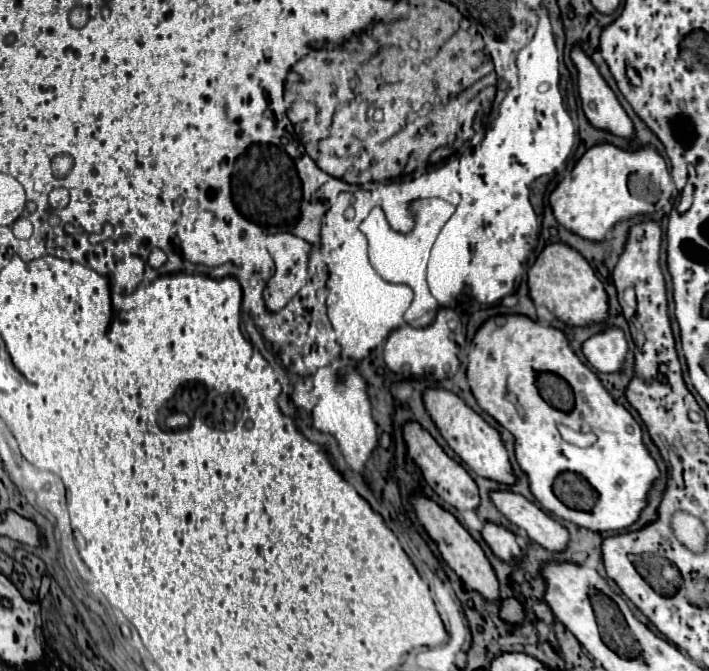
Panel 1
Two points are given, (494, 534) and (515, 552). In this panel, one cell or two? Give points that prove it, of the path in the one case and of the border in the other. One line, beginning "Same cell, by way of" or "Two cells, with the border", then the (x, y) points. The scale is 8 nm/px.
Same cell, by way of (514, 547)

